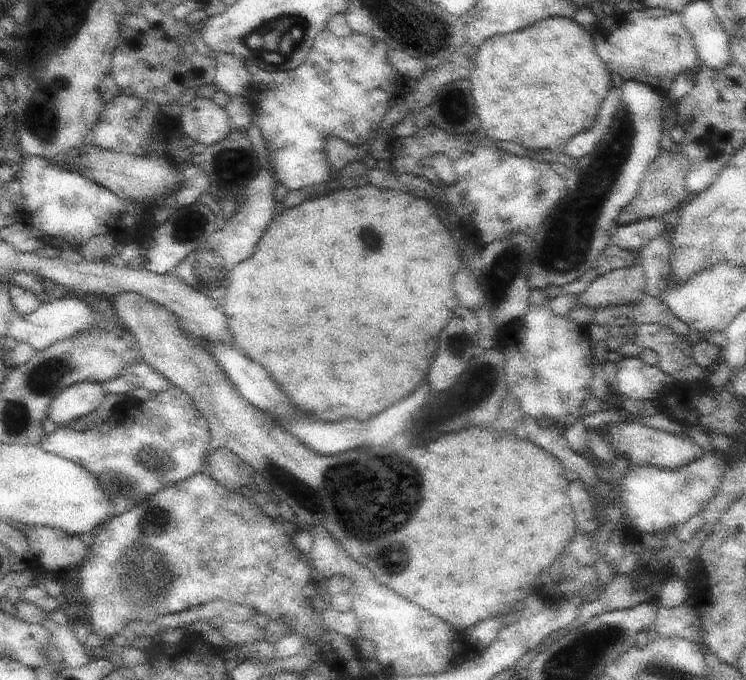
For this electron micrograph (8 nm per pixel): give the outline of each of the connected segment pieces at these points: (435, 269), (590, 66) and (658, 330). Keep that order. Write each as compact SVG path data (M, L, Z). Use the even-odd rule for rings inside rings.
M370 184L365 187L337 189L312 200L305 199L292 208L285 207L260 239L256 252L229 272L229 287L223 307L238 348L250 360L262 364L293 405L306 412L309 418L328 422L350 418L367 421L409 397L426 380L430 364L437 353L436 344L440 331L448 324L459 305L454 279L464 265L464 248L460 246L458 250L454 238L434 210L426 199L414 198L410 193L398 189L381 189Z
M553 16L521 31L491 36L481 44L469 79L482 130L496 142L514 142L529 151L561 150L578 133L590 130L613 87L610 71L598 58L593 39L574 19Z
M658 323L641 324L634 331L633 342L642 346L642 348L651 348L654 350L659 356L659 367L678 382L702 382L710 376L710 370L703 369L696 364L693 357L693 344L688 338L674 333L670 328L666 328L666 326Z

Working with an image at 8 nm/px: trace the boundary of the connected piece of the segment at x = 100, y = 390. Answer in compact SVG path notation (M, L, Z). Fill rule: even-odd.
M82 381L65 388L50 405L47 416L56 424L67 426L96 409L106 398L107 390L98 381Z

